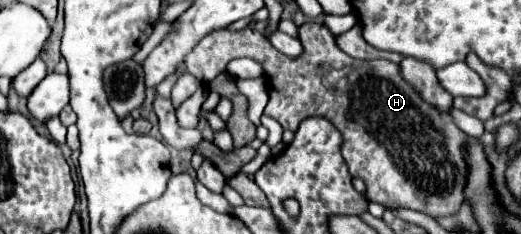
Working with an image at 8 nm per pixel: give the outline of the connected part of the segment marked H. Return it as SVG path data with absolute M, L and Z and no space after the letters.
M310 21L300 27L300 41L304 45L304 55L300 59L288 59L286 55L278 53L272 43L258 35L256 29L246 27L242 31L228 31L218 29L208 33L196 49L186 55L186 71L192 73L200 83L210 83L216 75L226 71L226 65L238 57L250 57L264 67L266 87L270 93L270 101L264 109L266 115L276 119L284 129L294 131L302 119L320 115L330 119L338 131L342 131L344 147L342 155L350 167L354 177L366 181L366 197L374 203L380 203L388 209L406 207L430 217L448 217L458 213L464 203L464 187L468 179L468 163L464 159L468 135L456 127L450 113L440 113L436 107L426 103L420 93L404 81L400 75L400 67L390 61L358 61L344 51L338 49L334 33L320 21Z

